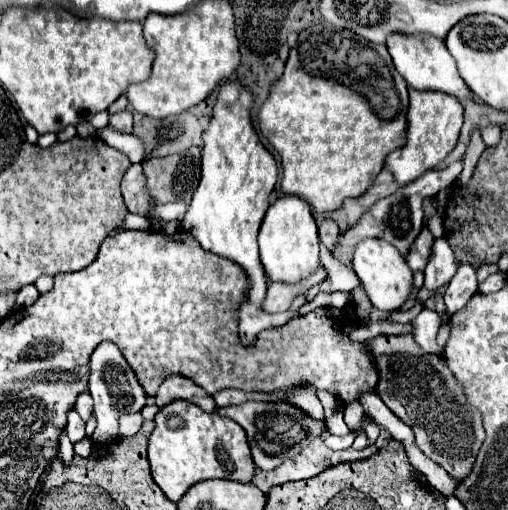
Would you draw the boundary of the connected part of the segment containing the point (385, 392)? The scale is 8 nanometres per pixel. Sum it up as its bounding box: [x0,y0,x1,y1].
[366,334,484,480]

